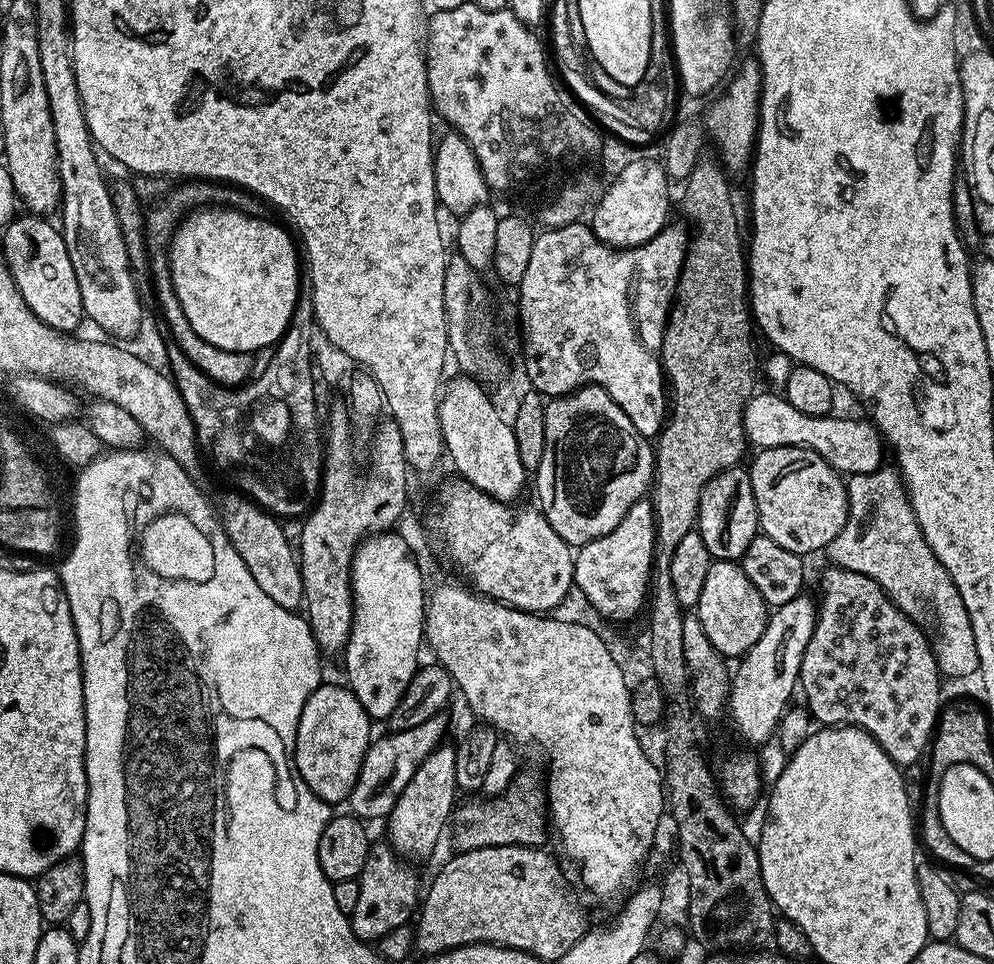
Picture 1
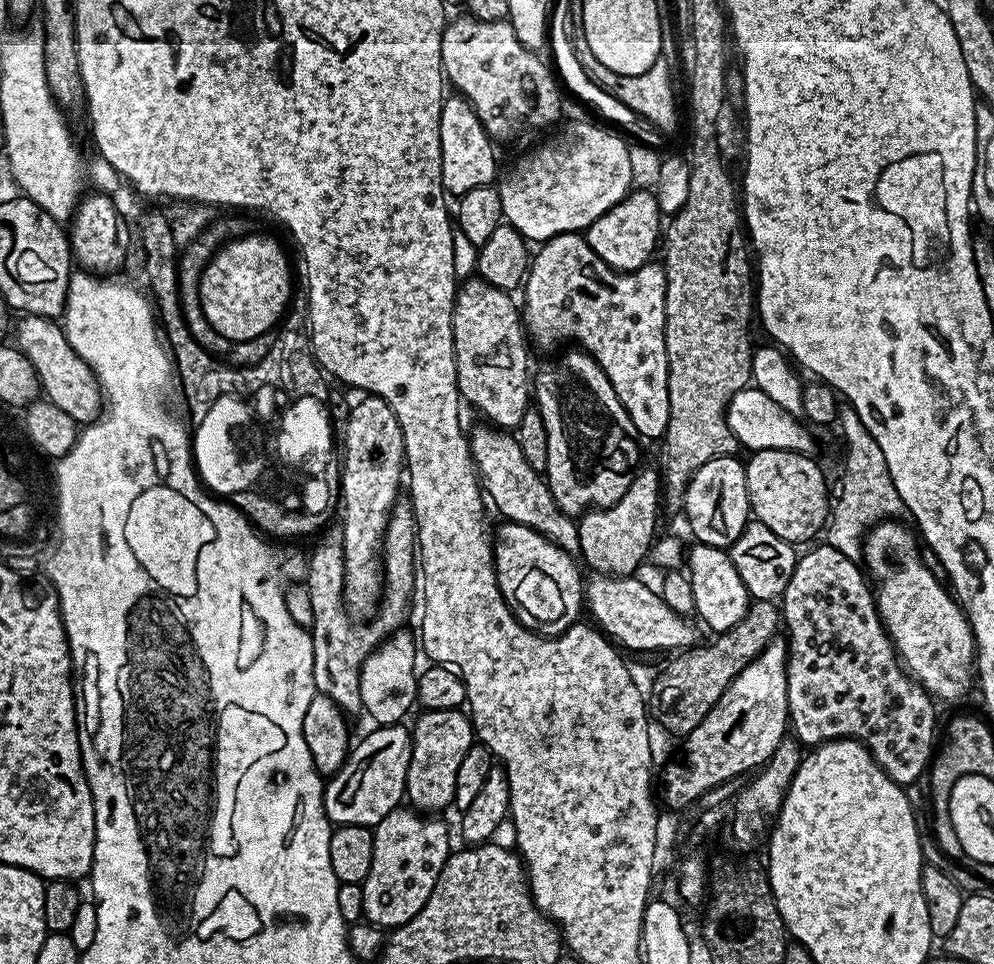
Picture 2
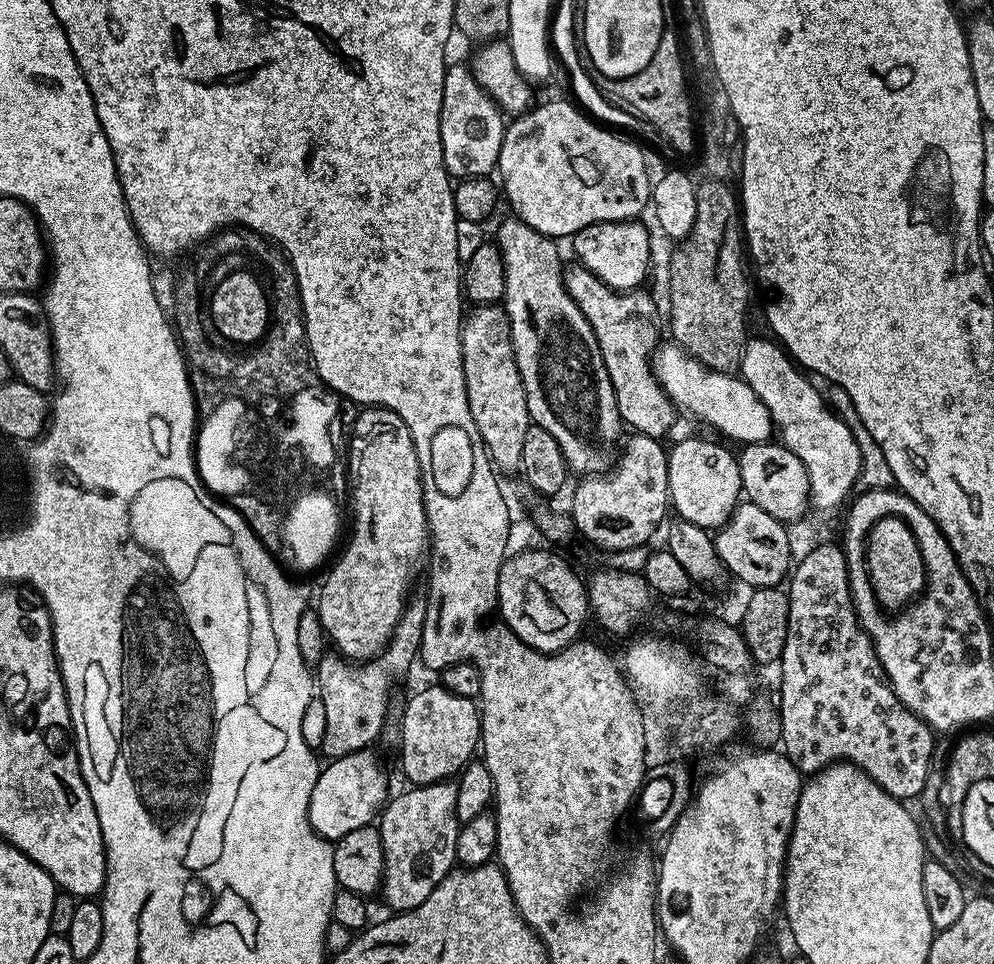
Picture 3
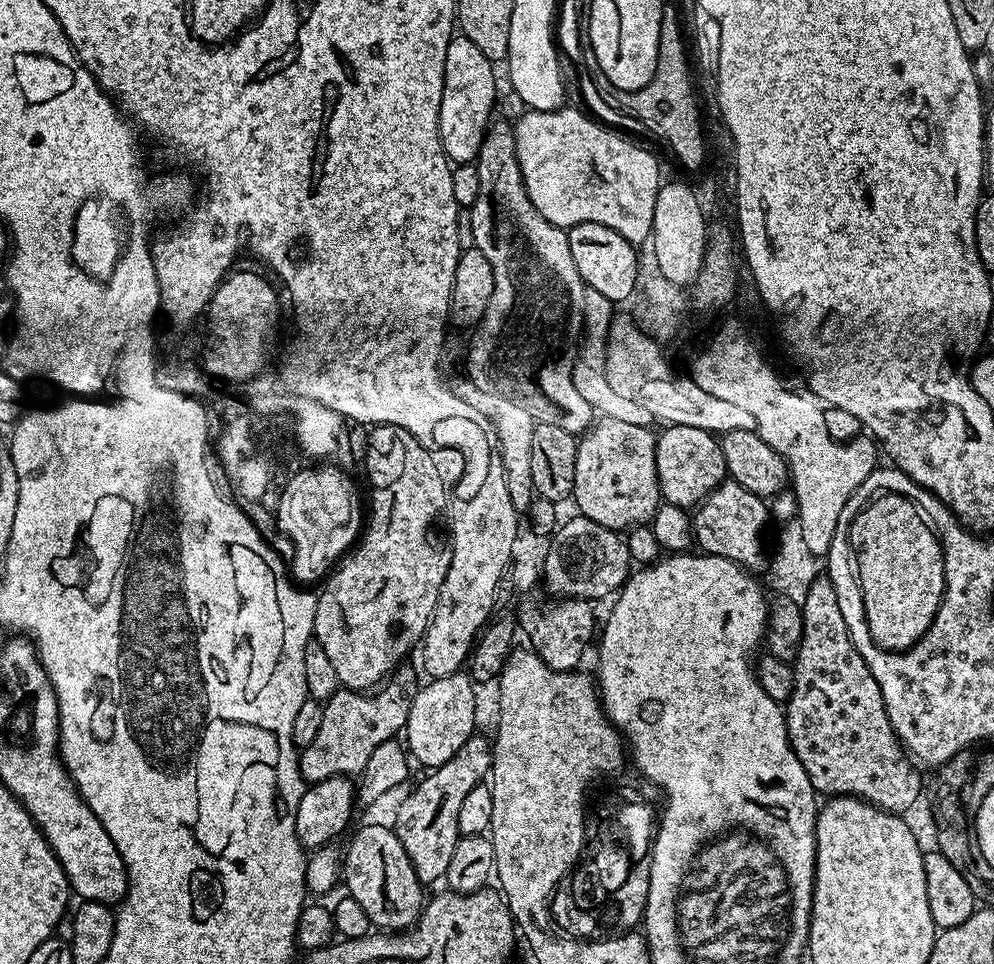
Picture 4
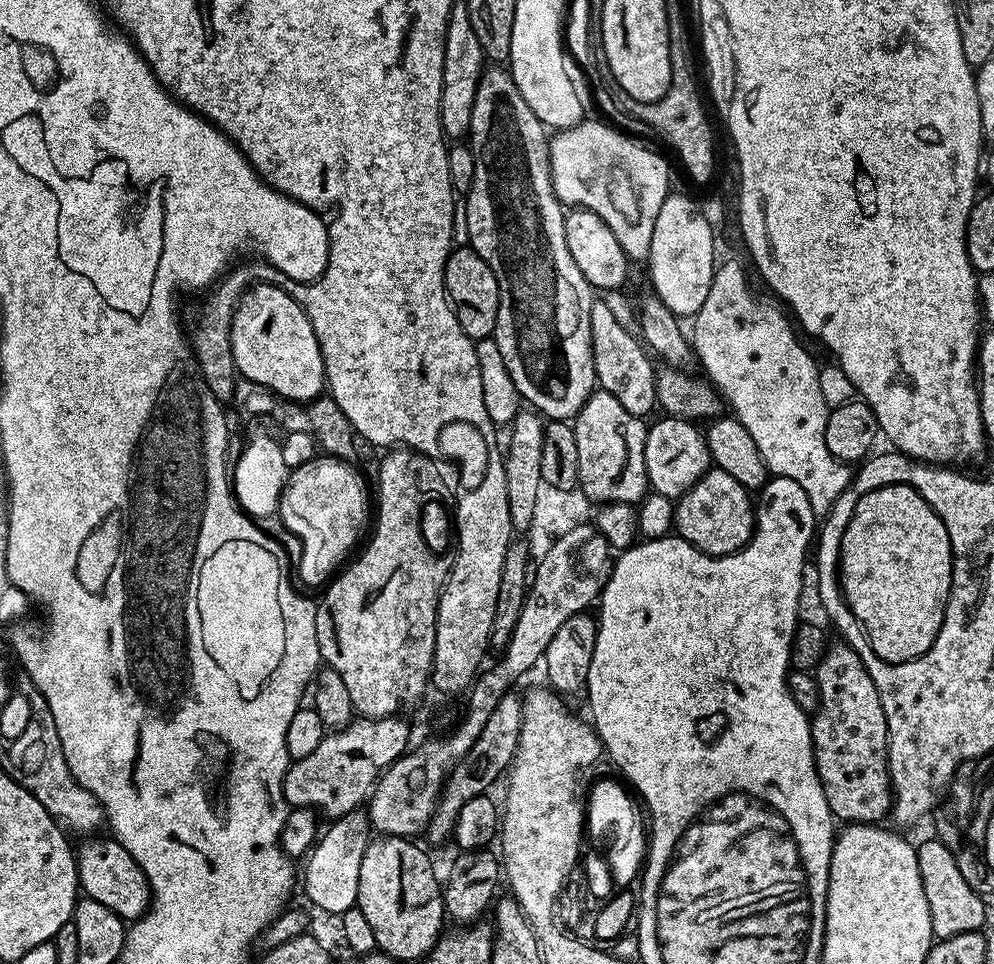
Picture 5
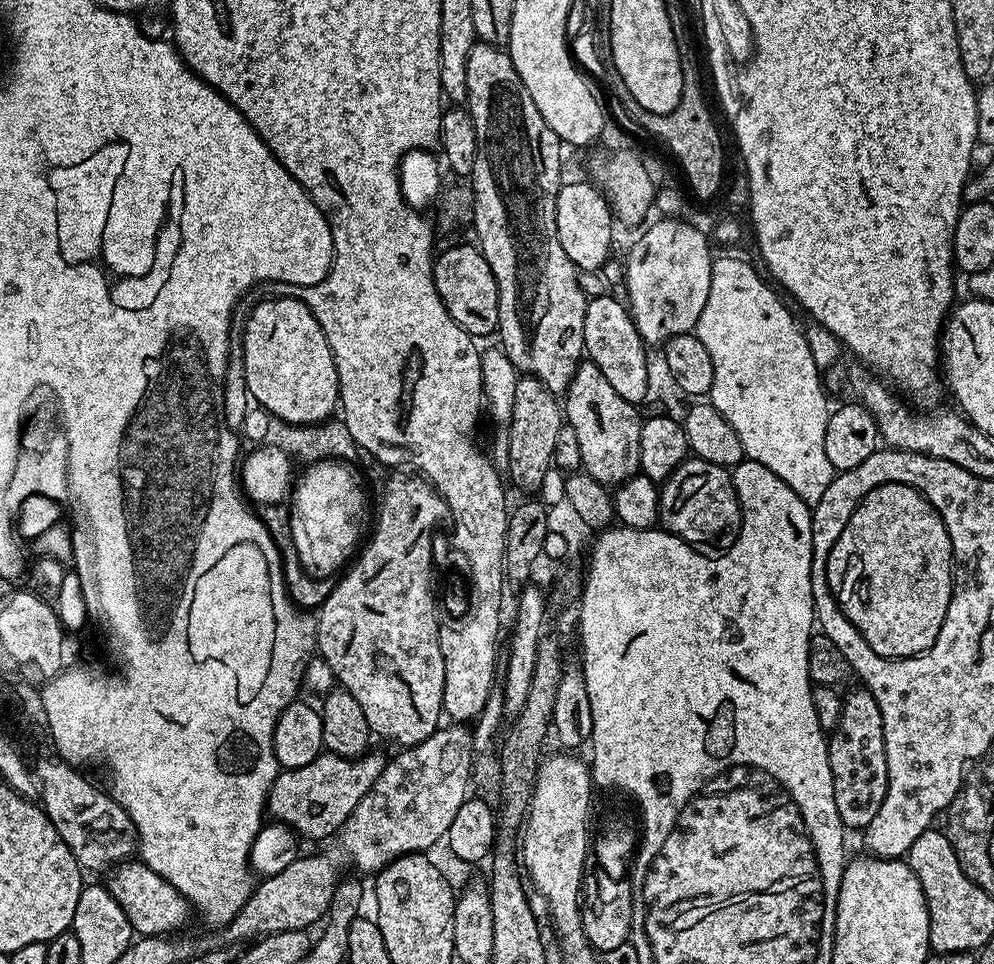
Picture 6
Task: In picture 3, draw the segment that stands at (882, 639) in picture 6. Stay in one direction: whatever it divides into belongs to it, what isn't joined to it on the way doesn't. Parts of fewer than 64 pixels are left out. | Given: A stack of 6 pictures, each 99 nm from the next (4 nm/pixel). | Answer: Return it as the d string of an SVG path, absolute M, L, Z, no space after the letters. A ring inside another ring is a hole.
M896 516L880 519L865 537L864 557L873 596L882 608L890 612L903 610L923 593L924 563L906 522Z

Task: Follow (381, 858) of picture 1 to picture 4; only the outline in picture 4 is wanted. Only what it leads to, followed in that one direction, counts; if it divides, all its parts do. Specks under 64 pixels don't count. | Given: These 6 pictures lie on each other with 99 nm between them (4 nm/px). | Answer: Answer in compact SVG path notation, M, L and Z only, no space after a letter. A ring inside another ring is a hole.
M481 734L470 737L464 746L440 768L431 769L428 777L405 798L396 812L394 829L409 855L417 872L417 878L424 886L436 879L447 877L450 858L454 858L454 846L460 841L458 810L466 794L474 786L485 783L492 771L492 745Z

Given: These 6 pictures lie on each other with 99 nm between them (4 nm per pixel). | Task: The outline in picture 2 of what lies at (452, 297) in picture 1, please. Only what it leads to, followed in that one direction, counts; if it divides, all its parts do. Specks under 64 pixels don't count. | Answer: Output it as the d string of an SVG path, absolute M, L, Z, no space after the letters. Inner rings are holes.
M470 276L465 283L464 281L459 285L457 289L454 314L451 318L451 328L452 328L452 341L454 342L455 348L455 368L456 368L456 384L459 387L459 392L461 399L468 405L468 403L474 406L476 409L480 410L484 417L491 425L498 427L502 430L514 430L522 420L523 414L529 409L530 406L530 372L528 376L528 352L526 346L528 347L526 341L526 332L523 327L522 314L519 305L512 300L513 295L508 292L502 291L498 287L490 286L483 279L477 276Z

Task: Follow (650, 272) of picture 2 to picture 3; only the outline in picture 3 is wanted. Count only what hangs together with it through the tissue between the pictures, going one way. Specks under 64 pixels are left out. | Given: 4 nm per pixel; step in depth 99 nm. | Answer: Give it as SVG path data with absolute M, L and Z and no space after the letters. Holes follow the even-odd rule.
M578 262L565 271L564 285L598 338L604 365L614 386L621 421L639 435L663 439L674 422L676 409L652 372L652 356L658 347L658 316L651 295L644 290L616 292Z

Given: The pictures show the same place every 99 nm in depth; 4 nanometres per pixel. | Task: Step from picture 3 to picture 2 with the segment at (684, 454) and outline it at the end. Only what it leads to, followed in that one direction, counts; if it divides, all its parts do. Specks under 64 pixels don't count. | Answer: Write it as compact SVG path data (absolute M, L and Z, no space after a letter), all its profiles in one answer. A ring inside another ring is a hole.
M735 455L714 458L701 466L689 480L682 512L688 515L688 528L696 535L694 540L697 544L731 549L733 542L750 523L745 461L738 459Z

